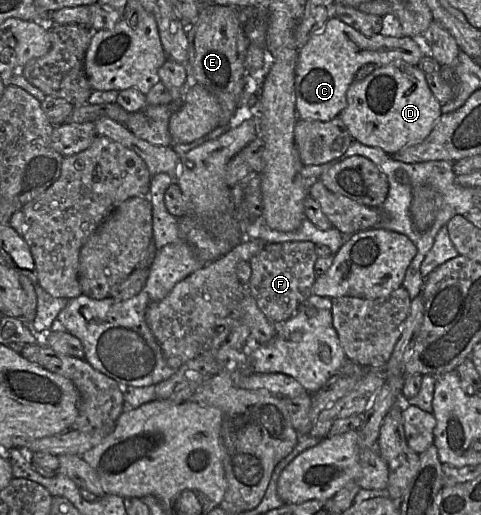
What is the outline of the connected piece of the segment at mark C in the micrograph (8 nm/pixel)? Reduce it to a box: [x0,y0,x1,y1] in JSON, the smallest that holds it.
[294,18,425,122]

